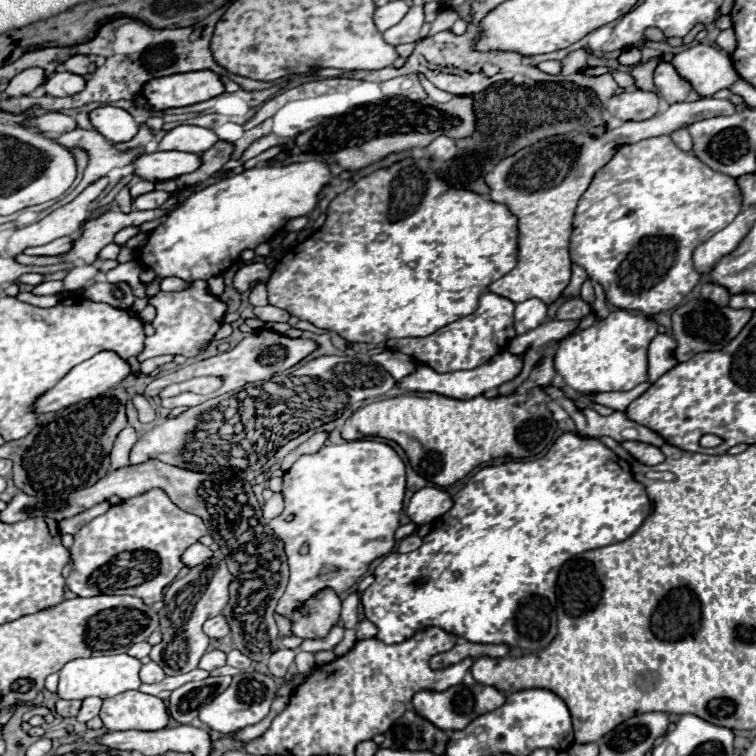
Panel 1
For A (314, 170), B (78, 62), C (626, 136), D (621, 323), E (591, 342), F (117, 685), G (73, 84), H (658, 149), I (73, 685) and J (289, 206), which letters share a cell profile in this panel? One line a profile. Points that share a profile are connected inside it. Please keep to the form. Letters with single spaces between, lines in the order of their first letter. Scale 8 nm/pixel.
A J
B
C
D E
F I
G
H

